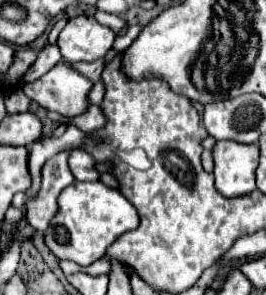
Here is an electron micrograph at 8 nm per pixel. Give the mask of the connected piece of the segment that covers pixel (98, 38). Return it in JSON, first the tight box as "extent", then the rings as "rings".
{"extent":[58,16,114,62],"rings":[[[94,16],[70,18],[66,28],[60,32],[58,48],[64,62],[94,62],[104,58],[104,54],[114,44],[114,30],[102,26]]]}

